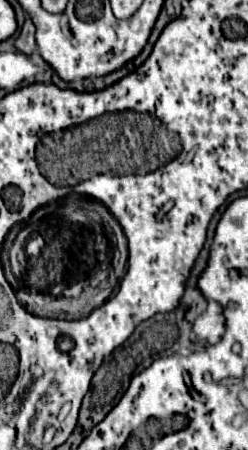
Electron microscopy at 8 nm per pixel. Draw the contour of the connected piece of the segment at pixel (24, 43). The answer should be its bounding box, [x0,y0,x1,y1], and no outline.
[16,19,36,55]

